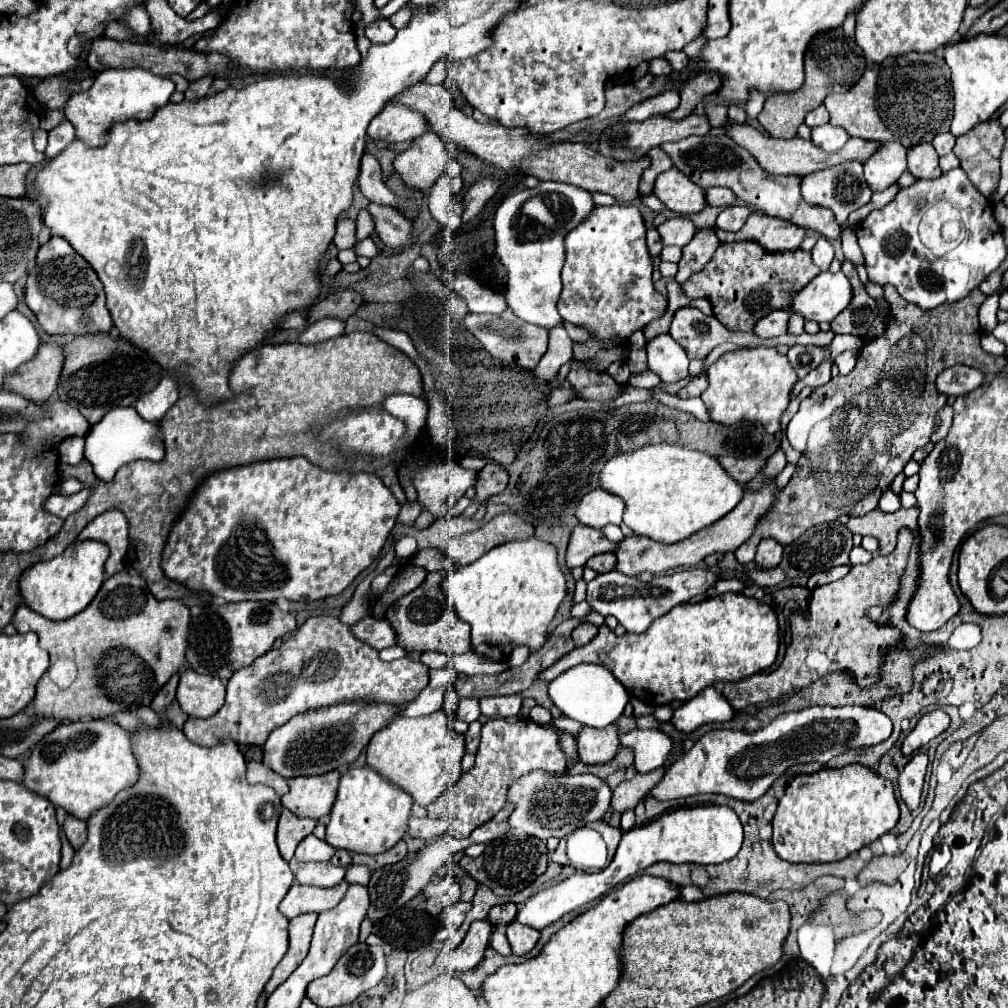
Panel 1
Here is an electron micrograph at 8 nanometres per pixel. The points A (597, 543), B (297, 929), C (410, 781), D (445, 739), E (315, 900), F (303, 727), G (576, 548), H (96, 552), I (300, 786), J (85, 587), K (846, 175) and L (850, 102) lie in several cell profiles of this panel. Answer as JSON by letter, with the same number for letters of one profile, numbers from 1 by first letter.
{"A":1,"B":2,"C":3,"D":3,"E":4,"F":5,"G":1,"H":6,"I":7,"J":6,"K":8,"L":9}

